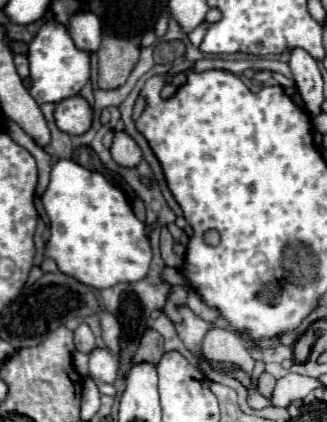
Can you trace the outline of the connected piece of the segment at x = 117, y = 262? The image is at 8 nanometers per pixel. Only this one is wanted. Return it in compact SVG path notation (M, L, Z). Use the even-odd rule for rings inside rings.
M59 160L53 164L51 182L41 196L41 204L51 220L51 238L45 244L45 256L53 258L63 274L97 290L111 288L119 282L139 282L141 278L147 278L153 252L145 234L145 224L135 218L125 194L109 184L103 174L91 172L73 160Z

